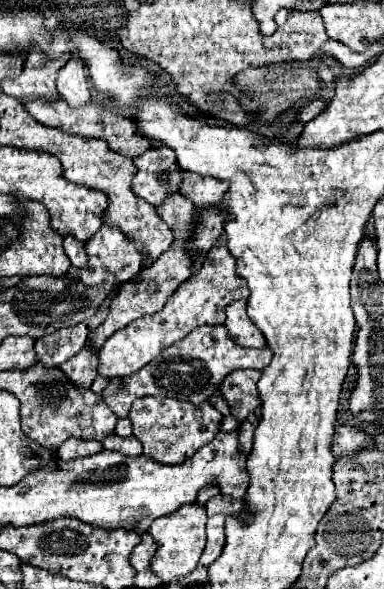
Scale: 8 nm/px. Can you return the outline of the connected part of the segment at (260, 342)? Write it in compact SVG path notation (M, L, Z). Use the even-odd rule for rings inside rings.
M235 300L227 306L227 320L225 328L229 330L229 336L247 348L261 348L265 346L265 336L261 330L249 320L247 310L245 310L245 300Z

